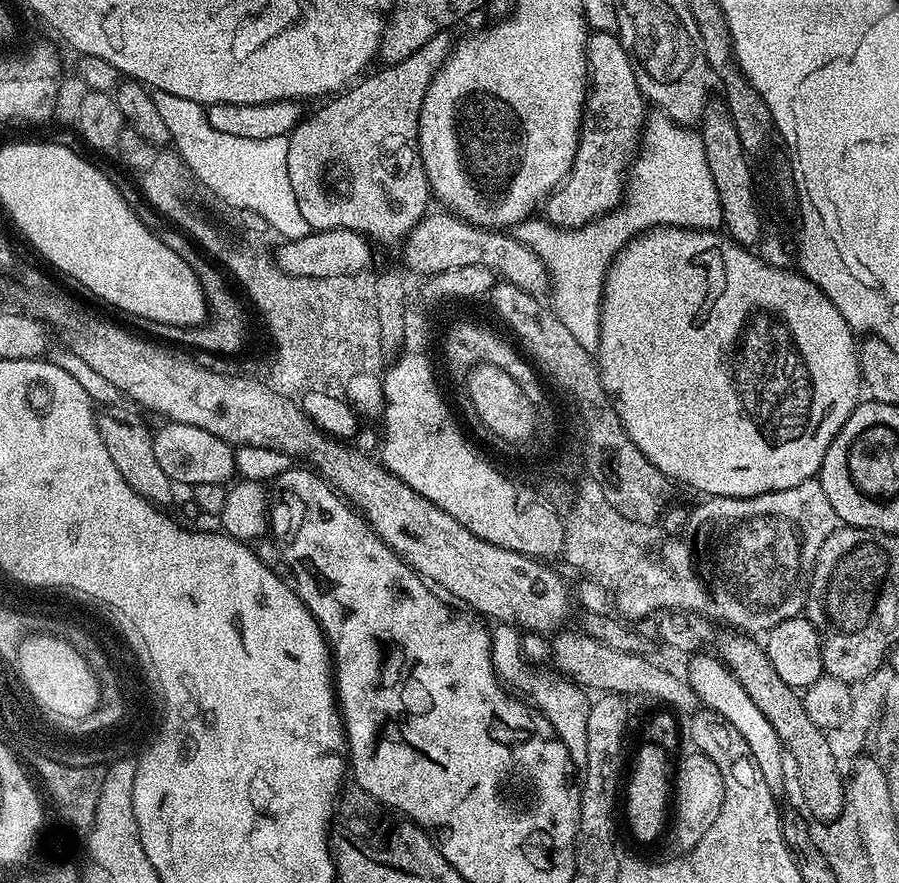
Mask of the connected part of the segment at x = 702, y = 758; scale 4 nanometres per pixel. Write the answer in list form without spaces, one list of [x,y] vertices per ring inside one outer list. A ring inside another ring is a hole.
[[[695,750],[689,751],[674,770],[672,786],[672,817],[664,843],[671,857],[684,856],[694,846],[698,846],[706,832],[713,826],[721,813],[722,802],[725,800],[725,783],[722,782],[721,771],[706,755]]]

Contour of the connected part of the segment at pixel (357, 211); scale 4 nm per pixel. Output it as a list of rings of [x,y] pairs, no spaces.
[[[439,32],[434,38],[430,38],[430,42],[426,42],[426,46],[414,50],[414,54],[410,54],[410,58],[402,58],[402,62],[381,67],[381,72],[376,72],[373,76],[365,75],[363,79],[353,83],[347,90],[341,91],[335,98],[321,103],[324,105],[313,116],[305,115],[296,125],[296,129],[288,133],[286,170],[290,174],[290,186],[294,190],[294,198],[298,198],[298,210],[302,210],[302,218],[306,218],[309,229],[330,231],[331,228],[345,228],[361,232],[363,236],[368,237],[369,241],[375,242],[377,245],[379,245],[378,243],[392,244],[395,240],[396,243],[403,241],[404,237],[411,232],[412,227],[419,220],[424,219],[429,211],[430,189],[424,163],[420,157],[420,111],[422,110],[422,102],[426,98],[426,90],[430,86],[434,74],[444,65],[446,58],[452,52],[454,40],[451,40],[450,37],[448,32]]]

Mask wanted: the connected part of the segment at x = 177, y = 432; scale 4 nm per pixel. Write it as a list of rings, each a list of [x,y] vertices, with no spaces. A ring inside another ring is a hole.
[[[164,422],[152,433],[154,442],[154,458],[158,458],[158,466],[172,479],[173,485],[191,486],[202,482],[214,482],[227,485],[231,476],[237,475],[236,453],[228,441],[210,434],[210,430],[198,430],[198,426],[173,424]]]

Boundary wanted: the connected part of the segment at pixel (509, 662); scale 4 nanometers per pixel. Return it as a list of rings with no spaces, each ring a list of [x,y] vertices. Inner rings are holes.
[[[497,623],[491,629],[492,634],[492,661],[496,675],[500,677],[505,685],[513,684],[516,688],[525,688],[528,691],[527,699],[548,719],[550,726],[558,734],[558,738],[566,746],[570,758],[576,763],[577,769],[583,770],[588,758],[588,731],[586,722],[588,721],[588,709],[590,707],[589,693],[581,688],[579,684],[567,679],[560,680],[539,680],[536,676],[528,673],[528,668],[524,665],[524,656],[520,653],[521,633],[513,628],[511,624]]]

